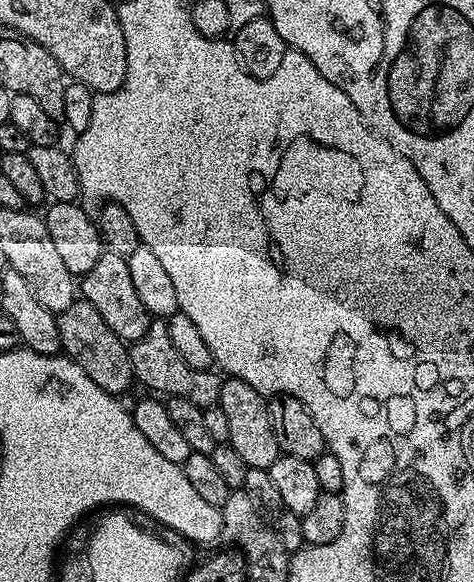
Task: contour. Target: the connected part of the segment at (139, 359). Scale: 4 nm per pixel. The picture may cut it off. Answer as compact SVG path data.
M153 321L147 335L130 344L129 350L136 380L151 390L148 392L159 397L185 397L185 401L193 401L193 405L201 408L218 404L223 379L214 370L189 369L189 365L185 365L184 359L177 354L173 341L169 341L166 322Z

